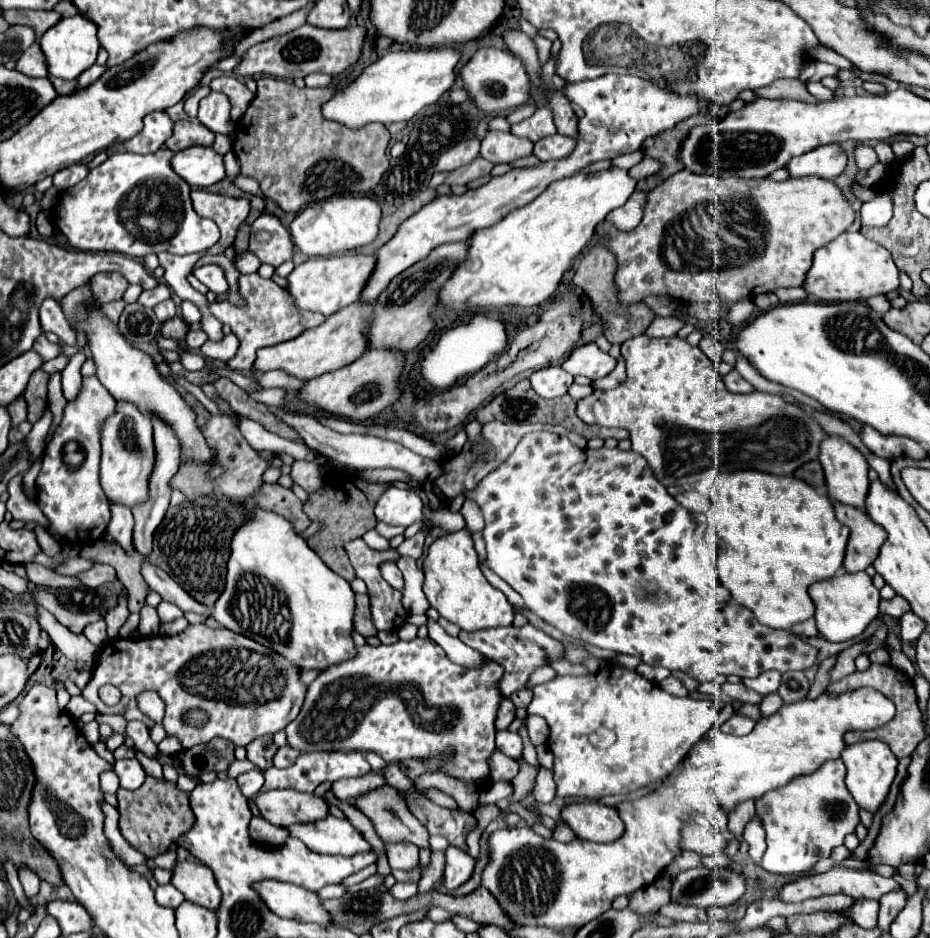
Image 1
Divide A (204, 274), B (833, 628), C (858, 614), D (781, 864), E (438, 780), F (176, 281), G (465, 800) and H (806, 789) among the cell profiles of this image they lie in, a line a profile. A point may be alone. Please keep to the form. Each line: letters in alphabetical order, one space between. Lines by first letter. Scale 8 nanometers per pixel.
A
B C
D H
E G
F

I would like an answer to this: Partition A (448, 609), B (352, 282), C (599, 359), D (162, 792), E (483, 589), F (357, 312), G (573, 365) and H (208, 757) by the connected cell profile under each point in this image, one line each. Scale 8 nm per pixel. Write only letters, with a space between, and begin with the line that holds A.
A E
B
C G
D
F
H

